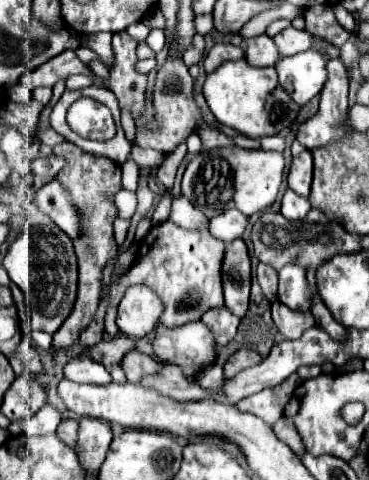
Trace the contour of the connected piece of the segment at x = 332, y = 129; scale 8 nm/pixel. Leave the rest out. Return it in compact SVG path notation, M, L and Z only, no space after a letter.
M339 59L327 61L327 81L321 89L321 103L317 115L307 119L297 129L297 141L307 147L315 149L319 145L329 145L331 141L339 141L347 127L343 121L347 119L347 69Z

